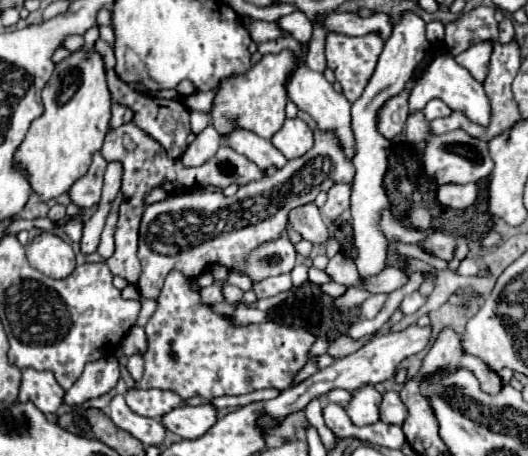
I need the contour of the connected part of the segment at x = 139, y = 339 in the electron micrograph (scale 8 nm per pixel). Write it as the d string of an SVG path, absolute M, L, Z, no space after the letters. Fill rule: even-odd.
M133 327L133 329L125 335L123 343L119 345L119 349L117 349L117 359L121 359L121 357L131 357L131 355L135 355L135 353L145 353L145 349L147 349L145 331L143 331L141 327Z

